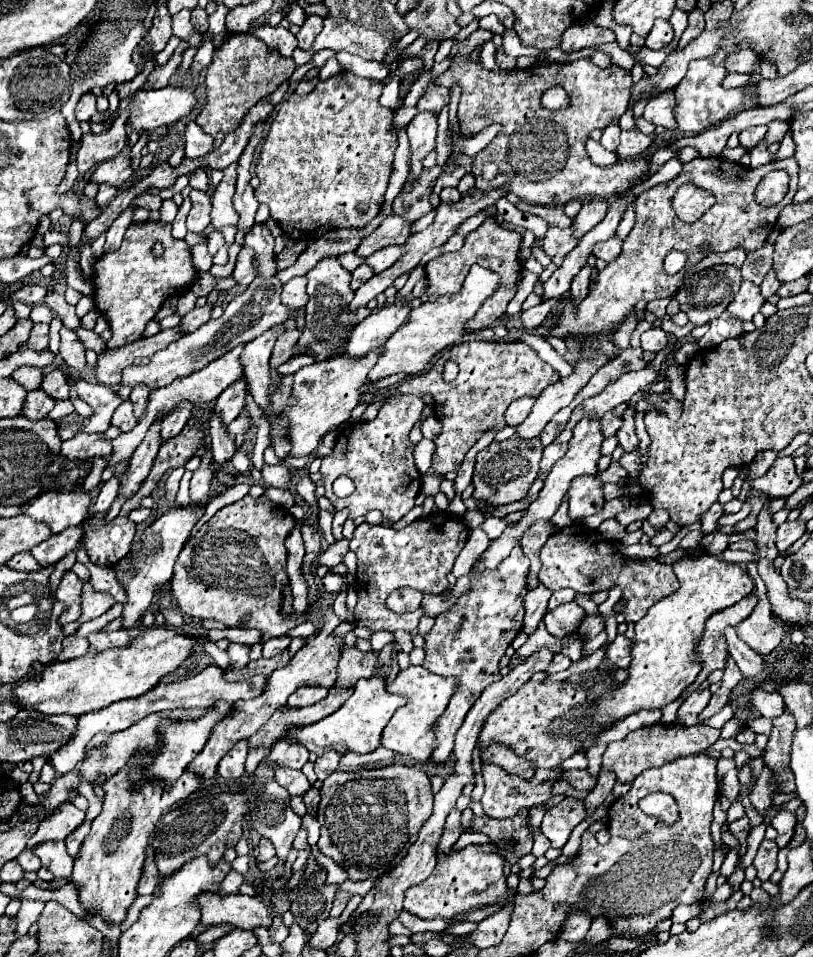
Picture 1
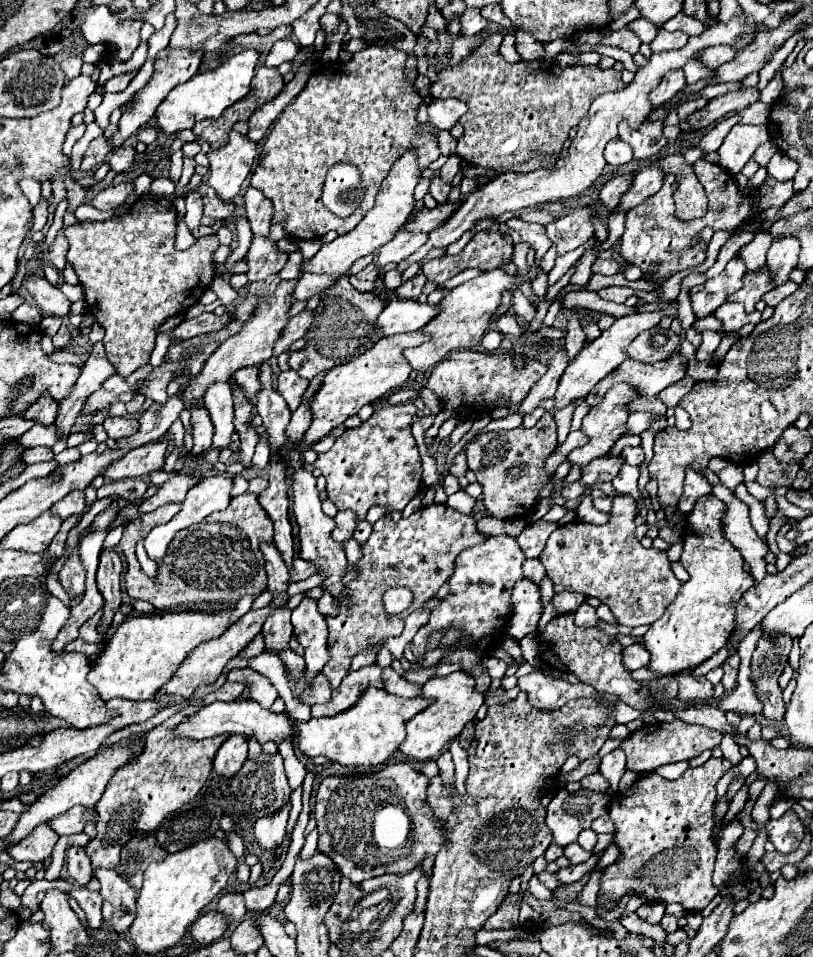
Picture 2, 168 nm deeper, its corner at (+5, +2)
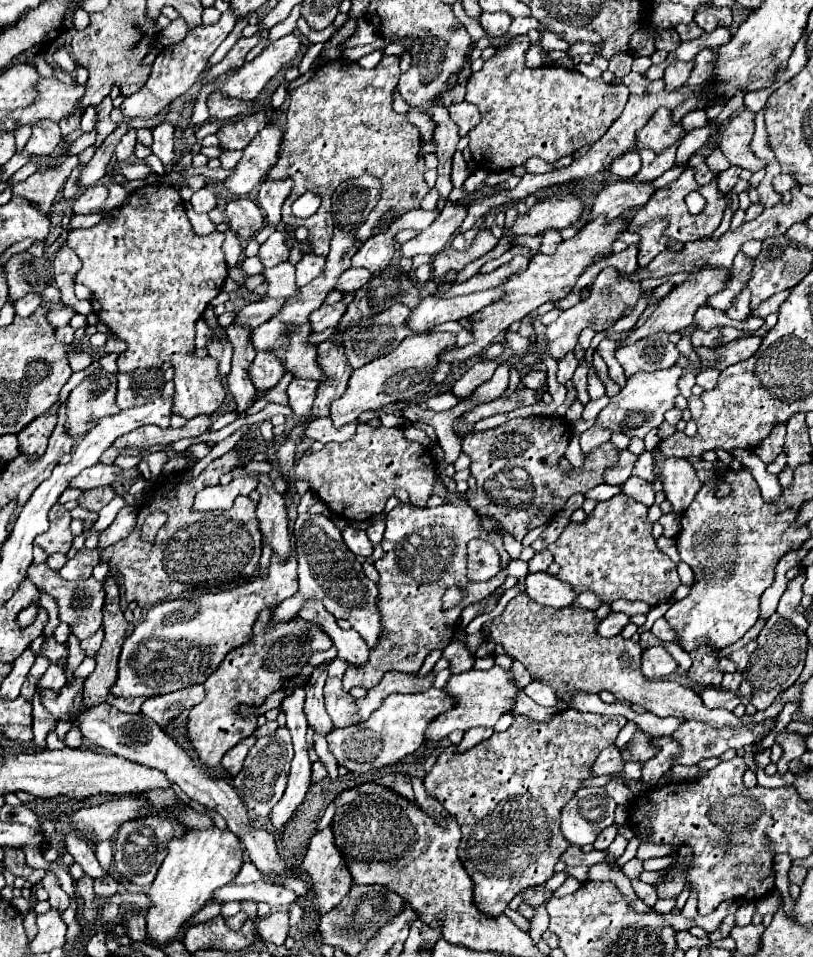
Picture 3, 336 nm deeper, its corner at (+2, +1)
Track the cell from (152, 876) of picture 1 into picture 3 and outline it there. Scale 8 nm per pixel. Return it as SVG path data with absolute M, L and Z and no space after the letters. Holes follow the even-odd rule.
M149 815L149 817L137 819L133 823L123 823L123 827L119 827L119 831L117 831L113 865L127 881L131 881L139 887L151 885L167 855L167 843L175 835L183 835L183 833L185 833L185 827L177 819L165 819L159 815Z

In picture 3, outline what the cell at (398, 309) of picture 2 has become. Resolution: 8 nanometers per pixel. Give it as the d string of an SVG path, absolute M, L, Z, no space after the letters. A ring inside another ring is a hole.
M493 287L487 291L463 295L463 297L451 297L451 299L439 299L439 297L425 297L419 307L415 307L409 315L409 327L417 333L431 329L439 323L457 321L475 315L483 307L499 301L505 295L501 287Z

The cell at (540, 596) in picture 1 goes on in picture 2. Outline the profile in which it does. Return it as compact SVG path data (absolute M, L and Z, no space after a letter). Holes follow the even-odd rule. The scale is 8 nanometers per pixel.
M534 558L534 560L526 560L524 566L522 566L522 570L524 570L524 578L530 580L530 582L534 582L534 584L540 584L542 578L546 576L544 566L542 566L542 562L540 562L538 558Z

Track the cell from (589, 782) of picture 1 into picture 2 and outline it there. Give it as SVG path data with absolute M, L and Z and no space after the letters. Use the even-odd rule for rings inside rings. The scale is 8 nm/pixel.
M594 772L594 774L588 774L582 778L582 786L586 790L592 790L592 792L602 792L602 790L608 790L608 784L606 780L602 778L600 772Z

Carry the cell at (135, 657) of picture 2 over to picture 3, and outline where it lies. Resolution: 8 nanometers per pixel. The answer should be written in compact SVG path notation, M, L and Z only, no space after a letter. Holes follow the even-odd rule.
M273 553L265 575L259 573L235 589L175 599L151 607L123 643L113 697L155 697L205 683L229 651L251 641L253 623L257 621L259 611L263 607L279 605L293 597L295 591L297 563L291 563L291 557L287 561L279 559Z

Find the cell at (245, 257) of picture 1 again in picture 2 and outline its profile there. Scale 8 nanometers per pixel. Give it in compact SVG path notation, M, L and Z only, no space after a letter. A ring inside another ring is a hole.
M254 238L246 254L246 260L248 260L246 276L250 282L254 282L278 274L288 262L288 252L278 252L276 244L270 242L270 238Z

